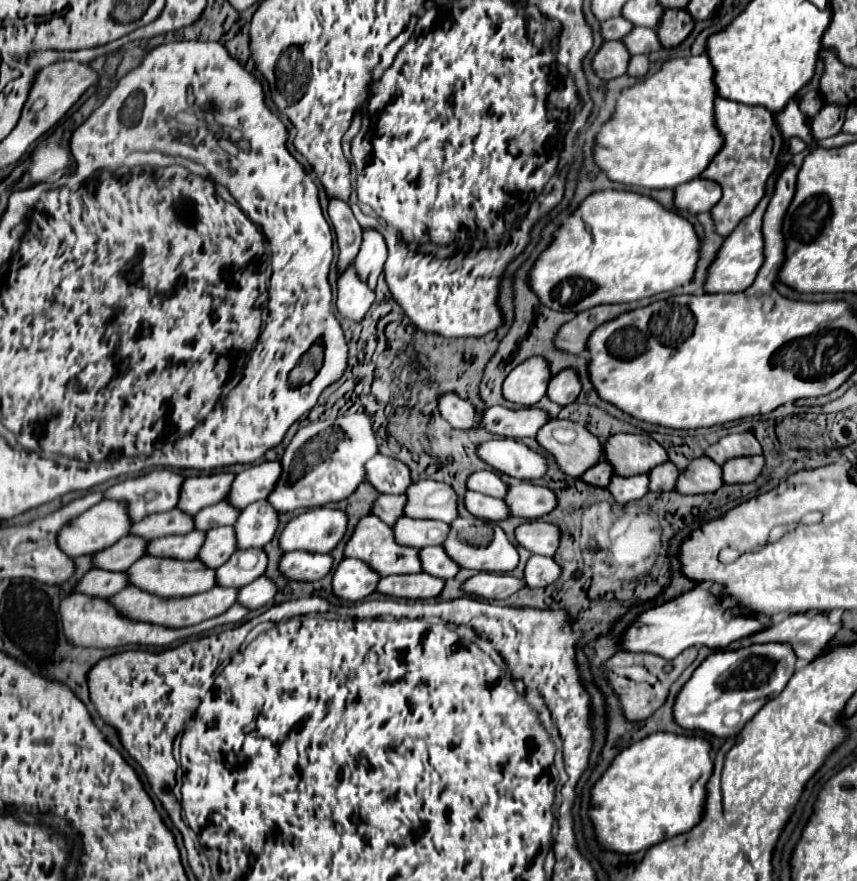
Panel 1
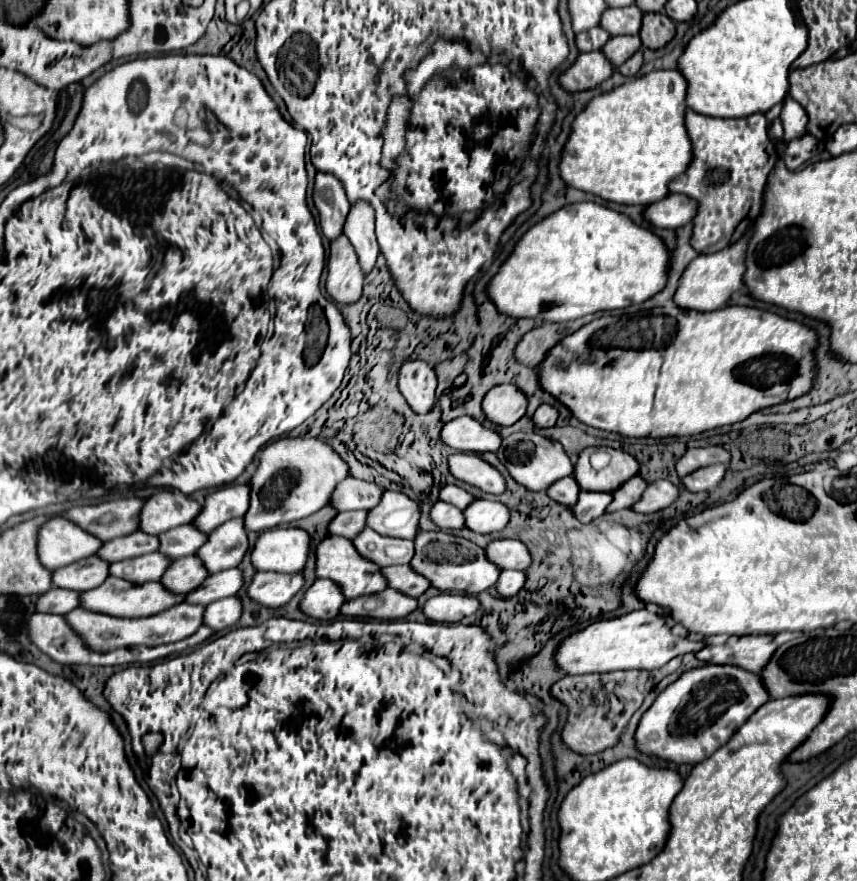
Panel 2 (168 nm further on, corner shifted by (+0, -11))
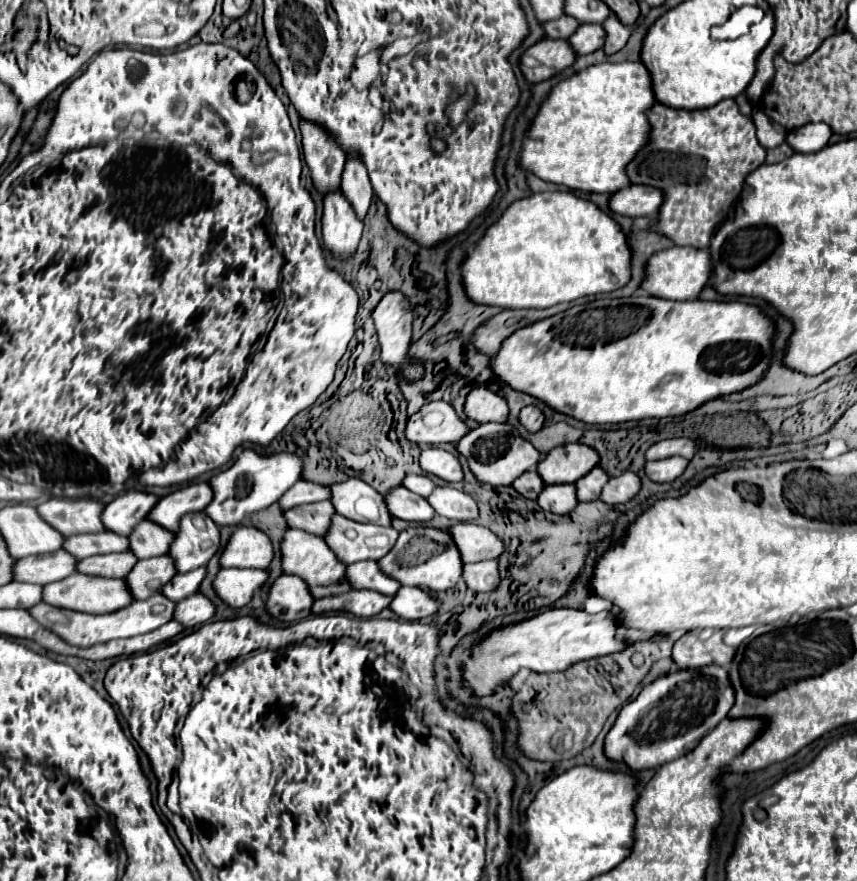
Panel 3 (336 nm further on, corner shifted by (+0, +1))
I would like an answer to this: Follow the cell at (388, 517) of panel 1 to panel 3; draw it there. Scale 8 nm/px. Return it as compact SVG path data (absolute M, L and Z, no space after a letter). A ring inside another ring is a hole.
M327 501L297 505L283 513L289 529L301 529L301 531L307 531L313 535L323 535L327 531L331 515L333 515L331 503L327 503Z

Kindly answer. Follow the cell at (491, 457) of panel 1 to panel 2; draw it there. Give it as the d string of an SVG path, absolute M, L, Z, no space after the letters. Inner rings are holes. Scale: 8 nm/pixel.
M475 453L451 455L449 469L459 481L475 485L487 493L503 493L507 489L507 477Z

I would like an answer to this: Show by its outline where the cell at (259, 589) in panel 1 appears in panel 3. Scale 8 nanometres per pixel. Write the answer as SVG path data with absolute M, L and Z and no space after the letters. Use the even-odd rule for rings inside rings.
M195 593L195 595L183 599L175 605L173 621L181 623L189 629L189 627L195 627L195 625L201 625L201 623L209 621L213 617L213 613L215 613L213 603L207 597Z

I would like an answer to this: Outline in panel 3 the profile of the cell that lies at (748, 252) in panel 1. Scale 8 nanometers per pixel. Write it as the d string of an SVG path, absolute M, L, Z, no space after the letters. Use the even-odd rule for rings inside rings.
M671 247L653 253L645 265L645 279L639 285L641 291L661 299L673 301L687 301L697 299L703 287L707 287L711 275L711 259L707 257L707 249L693 249L693 247Z

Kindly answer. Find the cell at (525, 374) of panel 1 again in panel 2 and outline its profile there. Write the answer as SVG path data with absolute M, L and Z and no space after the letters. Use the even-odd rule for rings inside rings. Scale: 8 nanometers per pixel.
M497 385L485 395L483 411L497 425L513 425L527 413L527 395L515 385Z

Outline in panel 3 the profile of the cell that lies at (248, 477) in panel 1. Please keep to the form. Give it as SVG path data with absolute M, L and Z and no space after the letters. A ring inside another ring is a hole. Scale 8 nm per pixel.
M195 483L181 487L165 497L161 497L147 515L147 521L161 525L167 531L175 531L179 519L187 511L203 511L203 507L211 501L211 489L207 483Z

